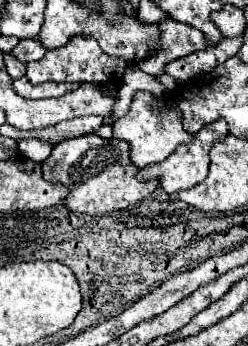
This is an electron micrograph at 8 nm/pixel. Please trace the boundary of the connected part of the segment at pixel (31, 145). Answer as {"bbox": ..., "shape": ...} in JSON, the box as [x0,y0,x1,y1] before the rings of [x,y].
{"bbox":[18,139,52,163],"shape":[[[26,139],[26,141],[18,141],[18,149],[20,149],[20,153],[22,153],[24,157],[42,163],[42,161],[48,159],[48,155],[50,155],[50,151],[52,151],[52,145],[44,143],[44,141],[40,141],[40,139]]]}

